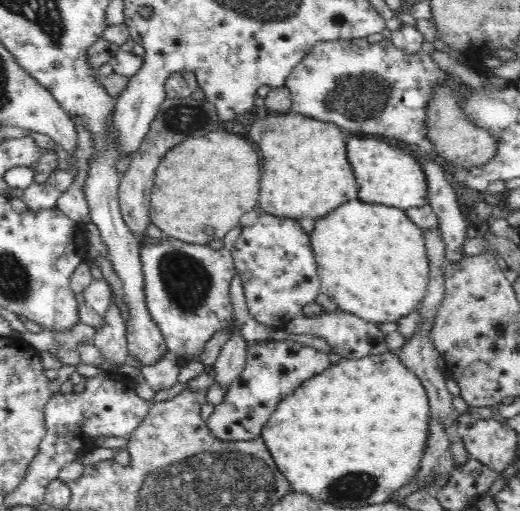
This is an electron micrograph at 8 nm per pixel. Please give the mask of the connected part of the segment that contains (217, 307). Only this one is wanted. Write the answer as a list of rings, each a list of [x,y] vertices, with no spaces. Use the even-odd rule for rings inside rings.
[[[166,238],[159,245],[145,245],[140,249],[140,258],[145,306],[151,320],[159,326],[167,354],[175,356],[182,364],[198,361],[205,343],[217,331],[231,331],[233,325],[229,287],[238,271],[231,251]]]

